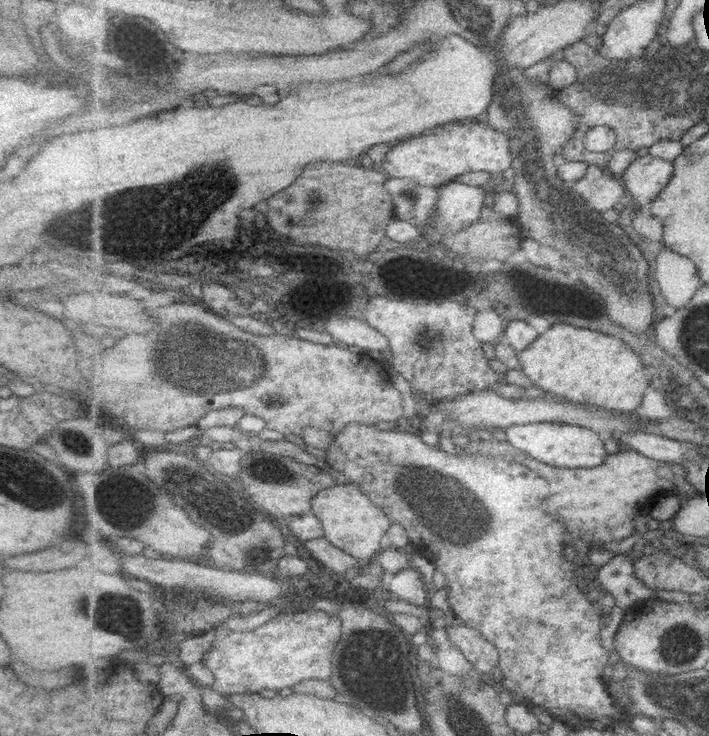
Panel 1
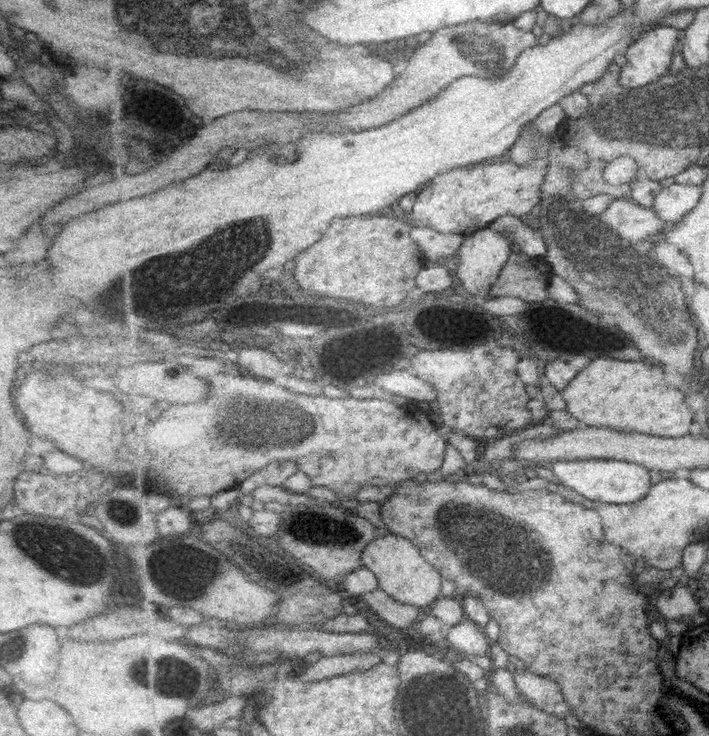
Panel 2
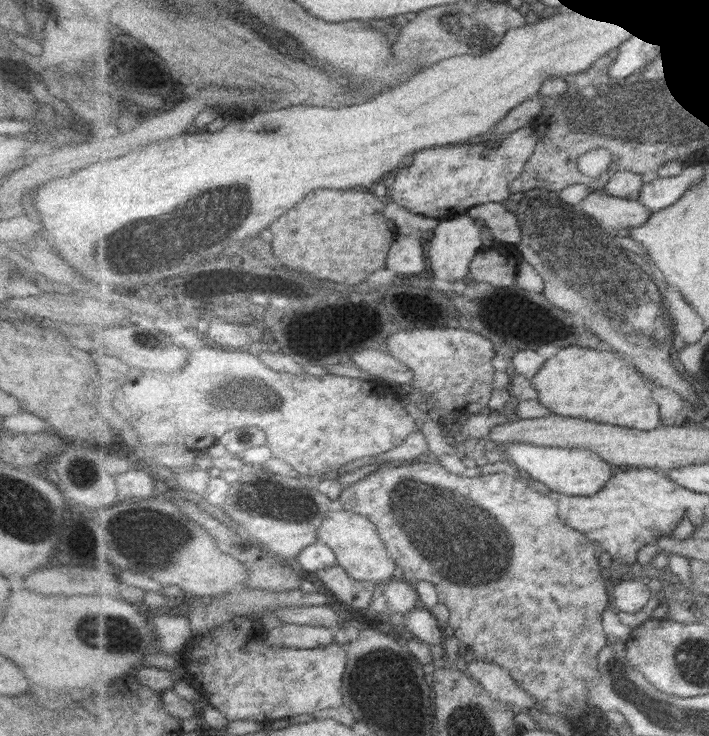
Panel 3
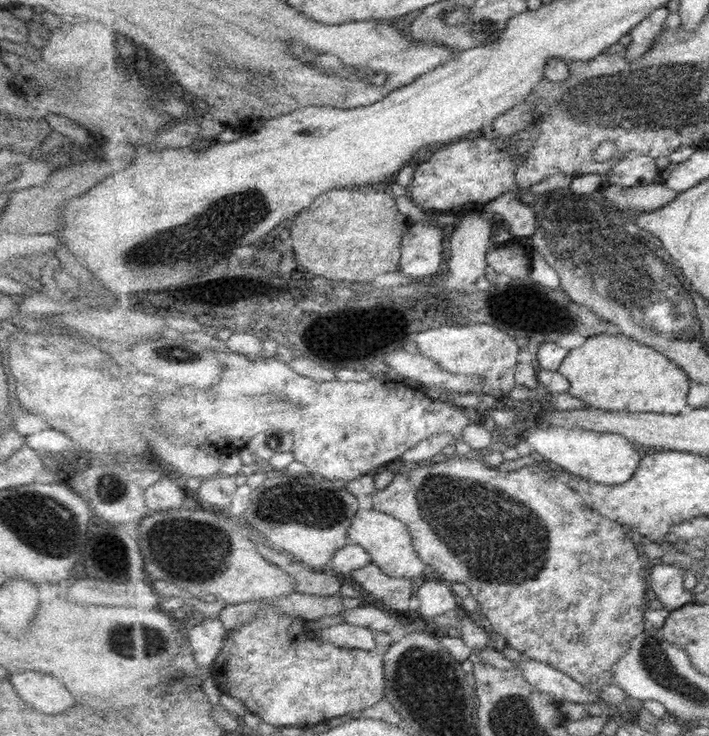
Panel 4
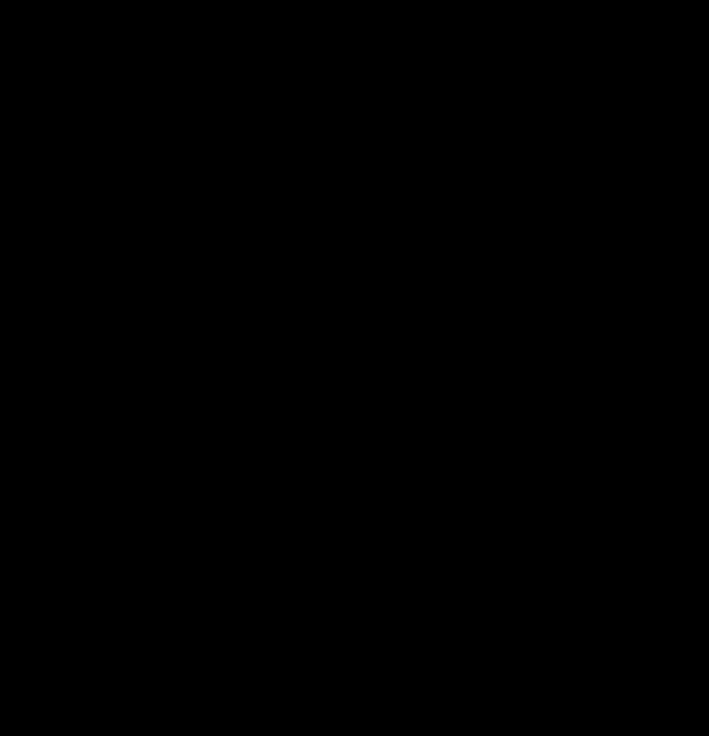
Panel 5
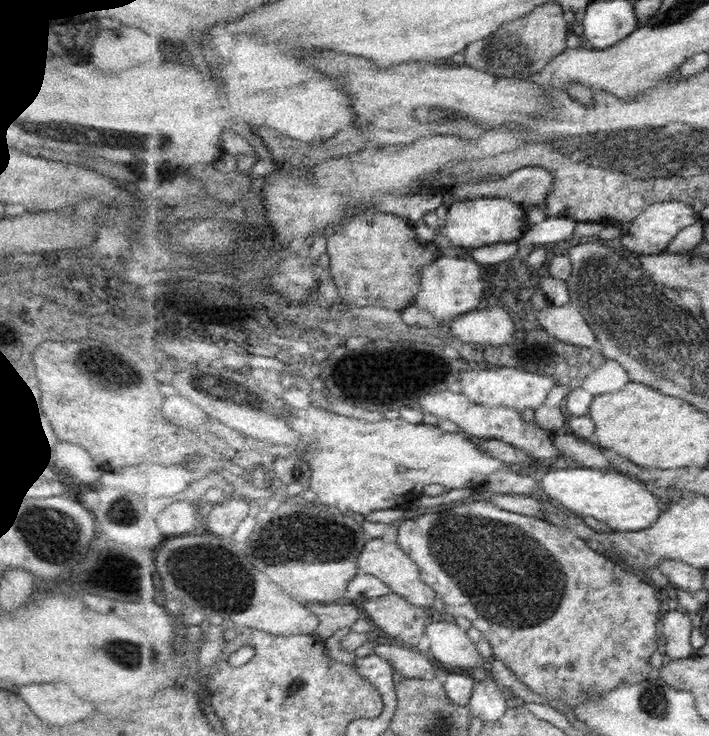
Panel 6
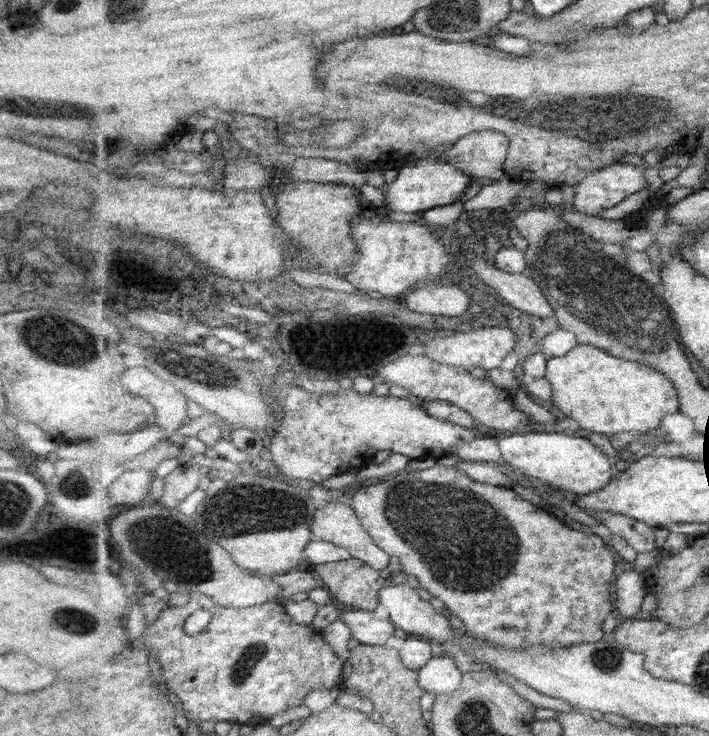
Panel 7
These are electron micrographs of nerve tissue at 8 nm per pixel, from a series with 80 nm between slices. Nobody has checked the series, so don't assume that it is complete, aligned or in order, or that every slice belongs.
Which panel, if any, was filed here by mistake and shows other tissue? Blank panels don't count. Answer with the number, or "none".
none

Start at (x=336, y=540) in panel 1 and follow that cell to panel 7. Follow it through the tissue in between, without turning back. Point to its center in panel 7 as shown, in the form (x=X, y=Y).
(x=339, y=525)

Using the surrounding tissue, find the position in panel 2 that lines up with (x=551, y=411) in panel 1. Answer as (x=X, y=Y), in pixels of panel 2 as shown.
(x=595, y=446)

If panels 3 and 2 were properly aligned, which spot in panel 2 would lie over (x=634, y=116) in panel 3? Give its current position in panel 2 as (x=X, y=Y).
(x=650, y=122)

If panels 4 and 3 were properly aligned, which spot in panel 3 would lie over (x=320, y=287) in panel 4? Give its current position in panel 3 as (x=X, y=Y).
(x=301, y=285)

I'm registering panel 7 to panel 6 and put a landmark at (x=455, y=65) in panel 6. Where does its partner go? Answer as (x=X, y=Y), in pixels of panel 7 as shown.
(x=403, y=30)

